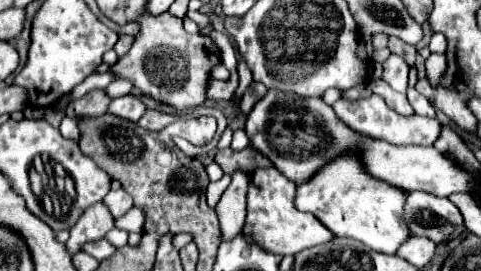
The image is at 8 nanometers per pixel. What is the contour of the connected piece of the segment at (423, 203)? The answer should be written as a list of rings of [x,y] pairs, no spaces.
[[[413,191],[405,203],[405,221],[413,235],[429,237],[435,243],[459,237],[465,231],[463,215],[449,201],[423,191]]]

